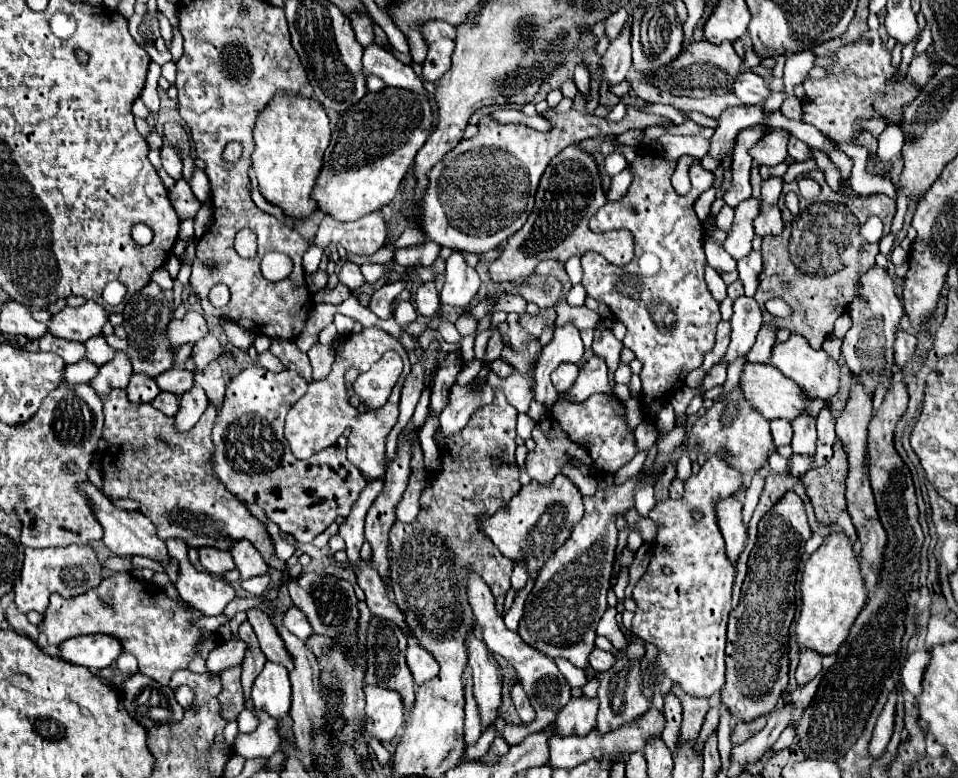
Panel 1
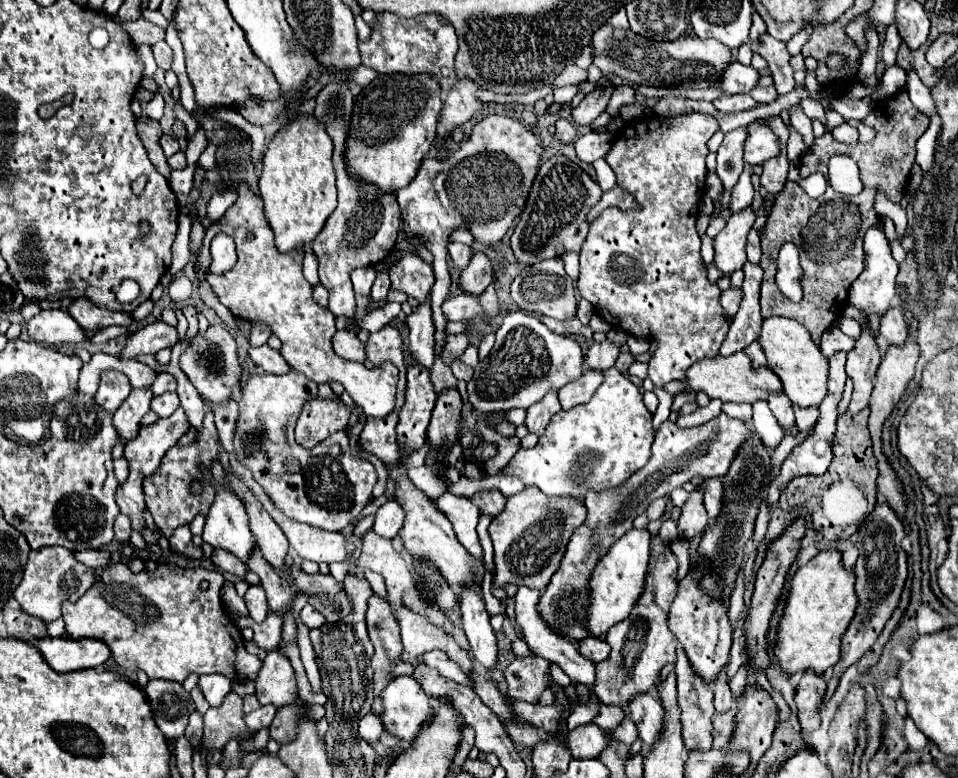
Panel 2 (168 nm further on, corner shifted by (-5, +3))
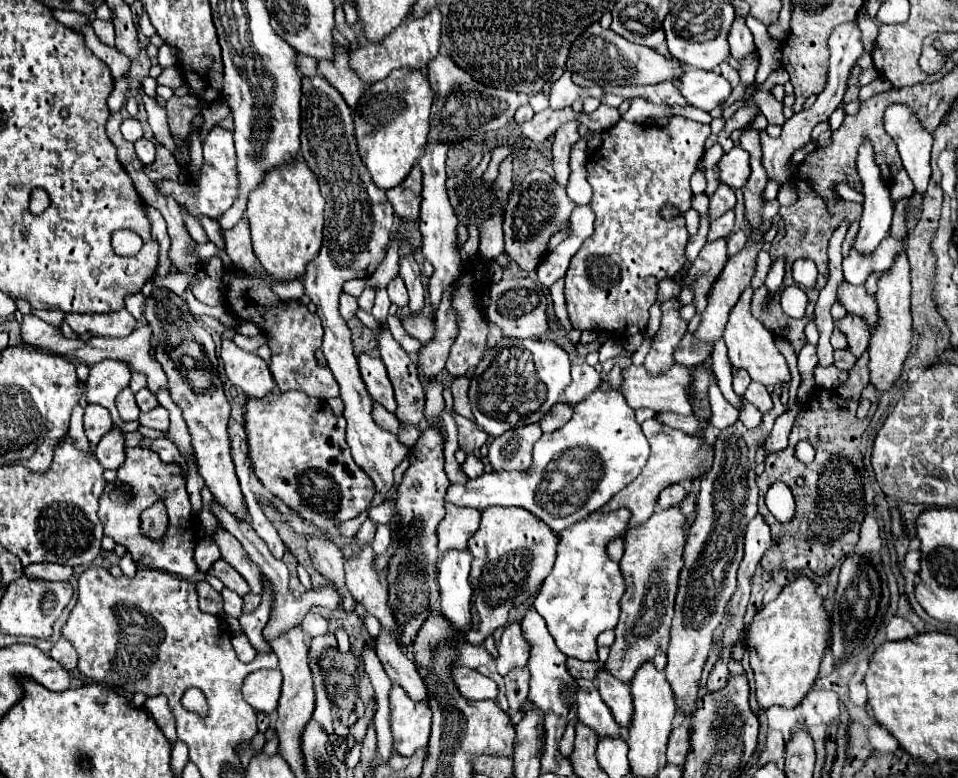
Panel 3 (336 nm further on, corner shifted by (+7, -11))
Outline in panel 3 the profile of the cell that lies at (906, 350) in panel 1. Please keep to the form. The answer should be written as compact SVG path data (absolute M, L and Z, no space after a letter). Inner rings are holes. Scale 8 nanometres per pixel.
M842 282L838 286L838 302L852 314L858 314L868 320L870 326L876 326L878 320L878 308L874 296L866 292L864 286L852 286L848 282Z

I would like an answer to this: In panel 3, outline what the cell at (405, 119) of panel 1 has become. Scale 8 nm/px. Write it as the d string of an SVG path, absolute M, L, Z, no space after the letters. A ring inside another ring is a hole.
M392 70L388 78L368 86L360 98L354 112L356 140L374 184L382 190L398 186L424 154L432 100L434 92L426 74L420 70Z

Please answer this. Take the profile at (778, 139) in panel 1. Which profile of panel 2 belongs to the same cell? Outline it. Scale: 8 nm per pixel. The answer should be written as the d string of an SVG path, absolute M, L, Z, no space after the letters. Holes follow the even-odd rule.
M752 124L750 134L744 144L744 160L748 164L764 164L772 156L778 156L782 152L780 140L776 140L774 132L770 128Z

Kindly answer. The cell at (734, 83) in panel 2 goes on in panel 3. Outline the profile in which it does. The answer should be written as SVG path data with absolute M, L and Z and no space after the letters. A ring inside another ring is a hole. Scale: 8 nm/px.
M686 68L676 82L678 92L690 106L710 112L726 102L732 88L720 72L708 72L698 68Z

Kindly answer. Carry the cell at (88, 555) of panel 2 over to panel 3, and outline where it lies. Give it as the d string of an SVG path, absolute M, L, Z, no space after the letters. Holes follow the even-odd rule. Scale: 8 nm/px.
M32 564L24 568L24 576L40 580L68 580L72 576L72 568L52 566L52 564Z

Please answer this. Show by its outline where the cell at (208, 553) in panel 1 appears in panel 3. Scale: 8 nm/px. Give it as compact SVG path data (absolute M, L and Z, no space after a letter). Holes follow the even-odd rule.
M218 560L208 572L210 572L212 576L220 578L220 580L224 582L224 586L230 588L230 590L234 590L238 596L244 596L244 594L250 592L248 582L246 582L246 580L228 564L228 562L224 562L224 560Z

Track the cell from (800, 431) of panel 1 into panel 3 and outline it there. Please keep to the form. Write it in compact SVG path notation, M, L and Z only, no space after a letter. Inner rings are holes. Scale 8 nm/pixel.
M752 288L744 290L744 294L740 296L740 300L736 302L736 306L730 310L730 318L724 330L724 342L728 348L728 360L734 368L744 368L748 370L750 378L754 382L760 382L764 386L780 386L782 382L790 380L790 370L788 364L784 360L784 356L778 352L778 348L774 346L774 336L772 332L768 332L760 320L756 320L750 312L750 300L752 300Z

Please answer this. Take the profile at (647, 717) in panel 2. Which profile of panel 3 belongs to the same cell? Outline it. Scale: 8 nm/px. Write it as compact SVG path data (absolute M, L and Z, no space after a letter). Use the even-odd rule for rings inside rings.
M604 668L598 670L596 674L596 684L600 690L602 700L608 704L608 708L612 710L616 722L624 728L630 726L632 722L632 694L630 694L630 686L626 682L620 682L618 678L612 678L612 674L608 674Z

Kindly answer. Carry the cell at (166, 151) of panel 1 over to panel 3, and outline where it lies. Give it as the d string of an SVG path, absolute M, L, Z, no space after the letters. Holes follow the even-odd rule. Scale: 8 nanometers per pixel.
M140 138L138 142L134 142L134 150L136 150L138 160L140 160L144 166L148 166L148 164L154 162L154 152L156 152L154 142L150 142L150 140L146 140L146 138Z

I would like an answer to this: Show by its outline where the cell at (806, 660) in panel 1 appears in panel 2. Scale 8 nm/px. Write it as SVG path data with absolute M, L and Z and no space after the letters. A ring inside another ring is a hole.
M816 672L802 674L802 680L796 688L796 706L798 706L798 718L800 718L804 734L820 726L818 708L822 704L824 692L826 692L824 676L816 676Z

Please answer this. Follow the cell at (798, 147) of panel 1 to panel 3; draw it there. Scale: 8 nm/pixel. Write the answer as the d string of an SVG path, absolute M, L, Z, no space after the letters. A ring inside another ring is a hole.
M720 184L718 190L710 196L710 206L708 206L708 218L710 222L720 218L724 212L732 210L736 204L736 196L734 196L734 190L726 184Z

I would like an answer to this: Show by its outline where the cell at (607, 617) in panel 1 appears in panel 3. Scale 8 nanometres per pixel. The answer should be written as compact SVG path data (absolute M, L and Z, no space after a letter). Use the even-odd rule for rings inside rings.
M628 508L612 510L612 512L592 512L588 518L582 518L580 522L572 524L568 530L562 530L558 534L558 558L552 568L552 572L546 576L538 596L534 598L534 608L542 614L546 620L546 626L556 640L556 646L570 658L578 660L598 660L596 652L596 638L604 630L612 630L618 624L620 616L620 598L624 594L624 578L620 572L620 566L610 560L606 546L616 538L622 538L625 533L628 520L632 512Z

